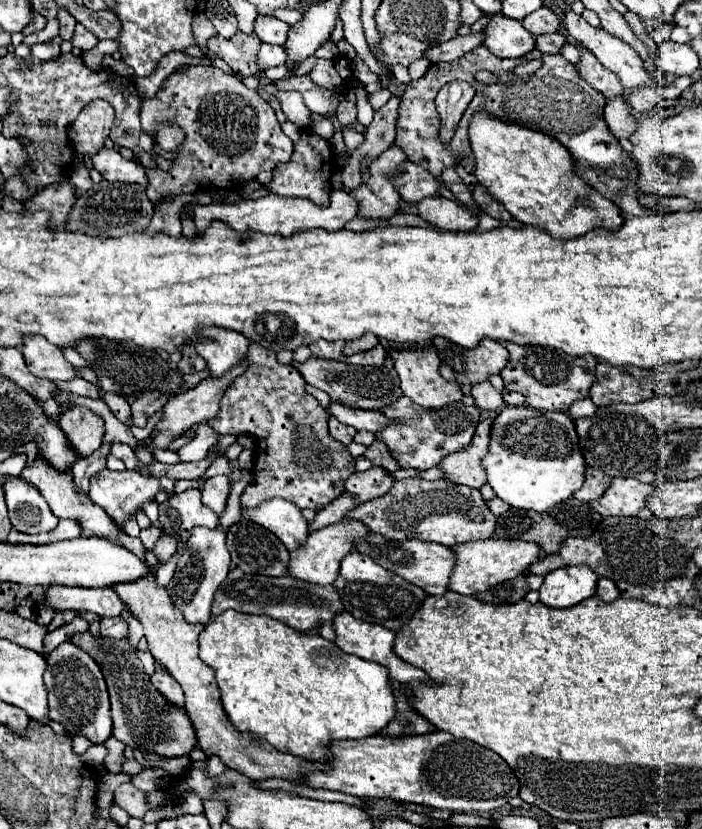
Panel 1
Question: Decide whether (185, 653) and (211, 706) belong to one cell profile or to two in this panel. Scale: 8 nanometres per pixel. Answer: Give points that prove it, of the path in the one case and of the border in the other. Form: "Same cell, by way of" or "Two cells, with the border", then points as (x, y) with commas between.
Same cell, by way of (205, 706)

